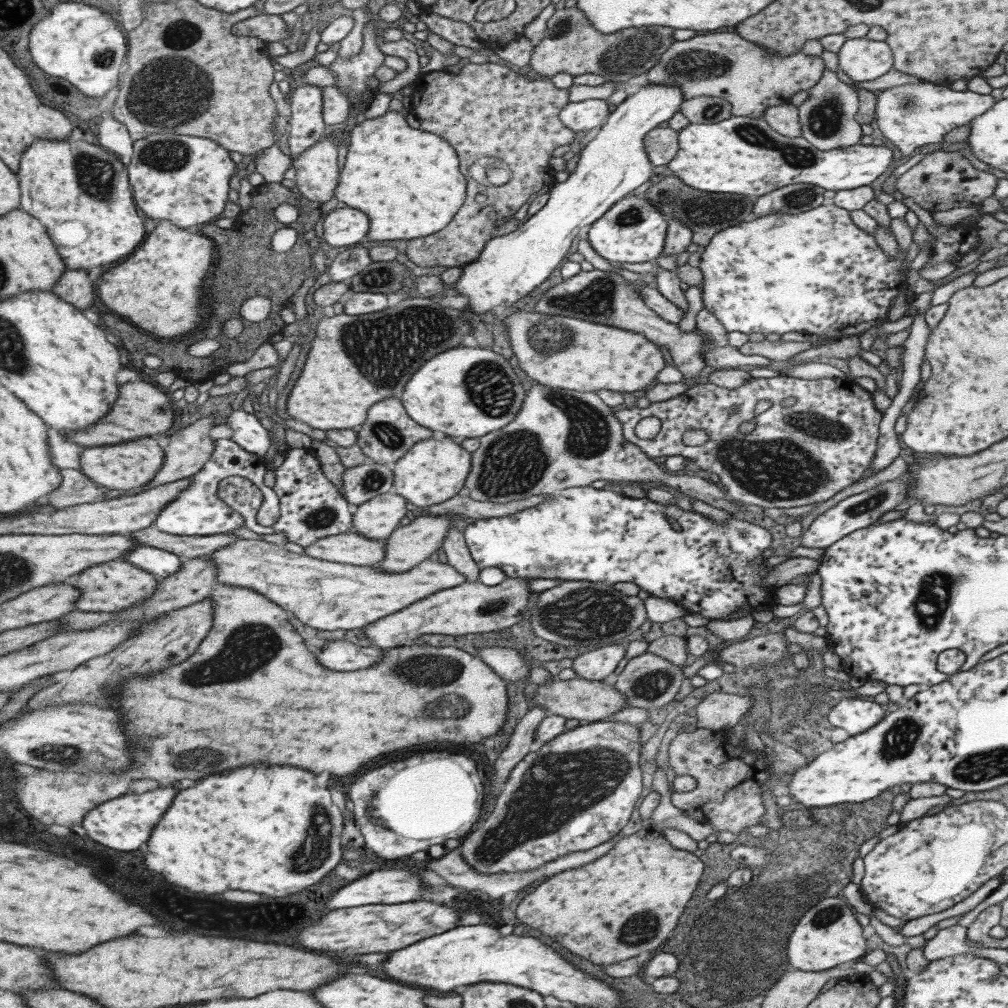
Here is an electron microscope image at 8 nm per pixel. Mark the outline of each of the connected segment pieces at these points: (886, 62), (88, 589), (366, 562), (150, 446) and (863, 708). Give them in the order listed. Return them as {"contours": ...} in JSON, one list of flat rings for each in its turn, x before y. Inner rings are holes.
{"contours":[[[847,39,836,53,838,68,852,81,875,80,892,68,892,52,884,41]],[[111,561,92,566,71,578,71,584,82,592,76,602,76,610,83,612,120,612,150,598,157,583,158,580,149,571,141,570,127,561]],[[351,530,320,538,303,547,301,554,327,562,373,567,384,557,385,541,368,539]],[[139,437,116,445,88,447,82,454,81,472,110,490,131,490,148,484,160,472,164,452,151,437]],[[844,698,833,703,827,714,831,727,846,731,849,736,865,733,887,715,881,706,869,698]]]}

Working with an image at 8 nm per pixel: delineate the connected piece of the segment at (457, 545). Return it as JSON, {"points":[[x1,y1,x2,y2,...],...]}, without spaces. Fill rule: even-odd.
{"points":[[455,525,448,528,443,539,441,550,445,553,447,564,452,566,467,582,477,581,480,568,473,562,470,552,464,543,463,533]]}

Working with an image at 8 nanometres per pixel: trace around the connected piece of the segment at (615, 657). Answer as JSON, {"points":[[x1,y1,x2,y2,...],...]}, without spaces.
{"points":[[620,644,602,646,597,649,582,650,573,658,571,668,578,677,589,681,603,681,612,676,613,669,624,657]]}

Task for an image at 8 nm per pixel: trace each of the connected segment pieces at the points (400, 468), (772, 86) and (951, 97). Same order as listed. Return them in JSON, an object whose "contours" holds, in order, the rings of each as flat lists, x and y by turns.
{"contours":[[[426,438,413,443,406,453,391,465,393,480,389,492,401,496,413,509,422,510,457,495,464,485,467,473,470,469,471,454,463,450,456,440,445,438,441,441]],[[720,31,672,42,645,74,646,83,677,85,684,100,701,95,724,98,730,104,730,116,761,119,766,108,787,103,796,92,809,90,821,78,823,71,820,56,799,50,787,56,774,57,735,32]],[[930,82,900,84,879,90,876,96,874,117,881,134,891,141,905,157,923,144,942,142,943,135,951,129,965,126,972,118,983,114,995,100,989,94,977,94,970,90,953,91,946,85]]]}

